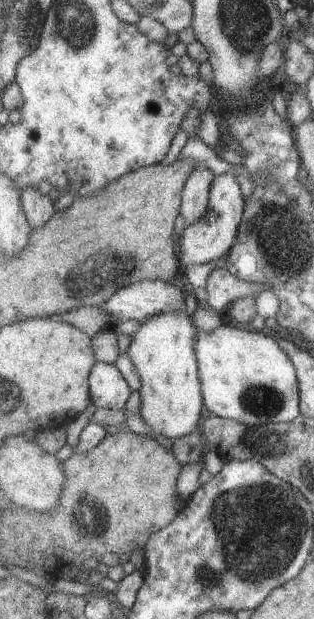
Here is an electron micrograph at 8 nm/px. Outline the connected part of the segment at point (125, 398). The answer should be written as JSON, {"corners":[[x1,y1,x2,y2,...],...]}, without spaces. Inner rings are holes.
{"corners":[[99,363,93,369,92,393,98,408,123,410,133,396,133,387,117,365]]}

